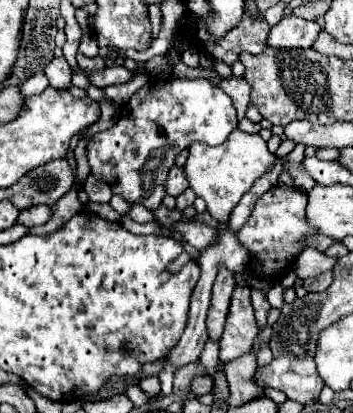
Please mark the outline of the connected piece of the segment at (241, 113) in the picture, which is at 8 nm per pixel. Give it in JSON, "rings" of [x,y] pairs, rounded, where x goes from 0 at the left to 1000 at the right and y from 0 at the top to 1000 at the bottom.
{"rings":[[[657,184],[652,194],[629,194],[623,213],[657,237],[663,262],[674,271],[674,291],[686,291],[697,281],[697,262],[703,262],[703,242],[708,242],[708,208],[691,189],[669,189]]]}

